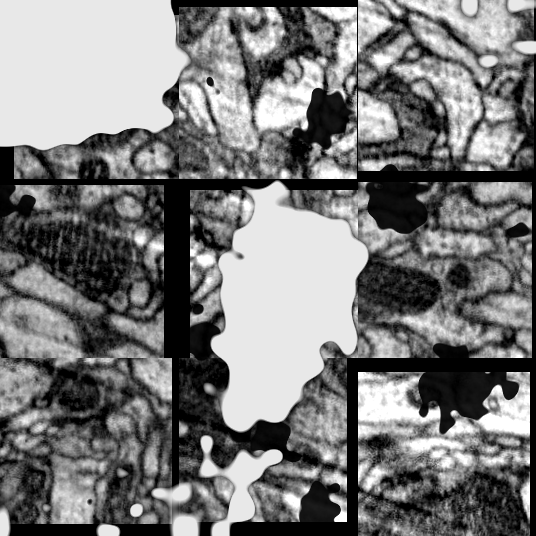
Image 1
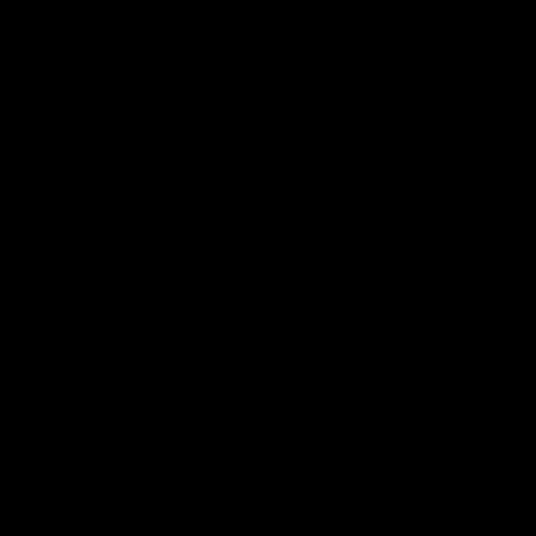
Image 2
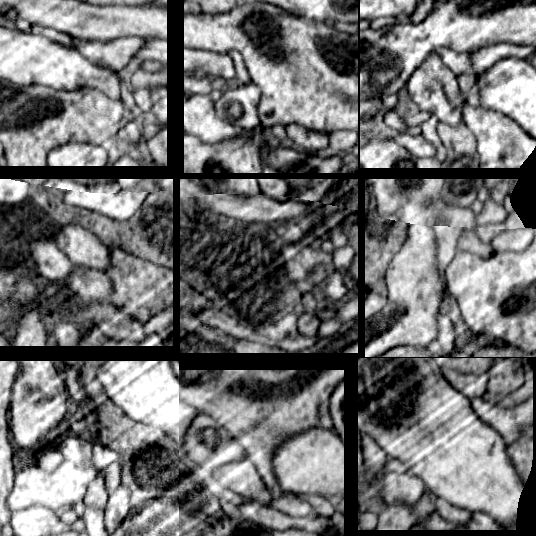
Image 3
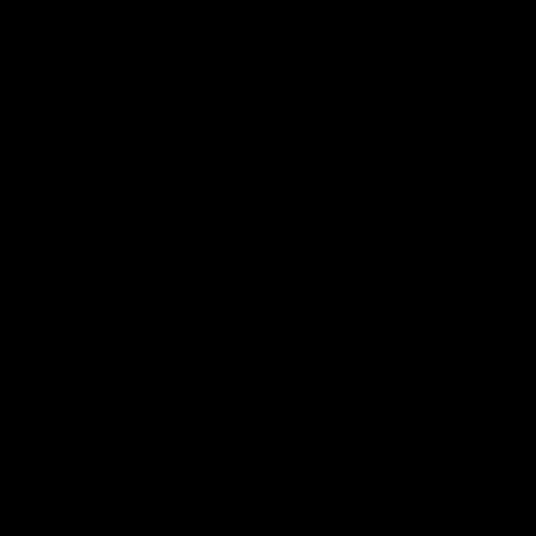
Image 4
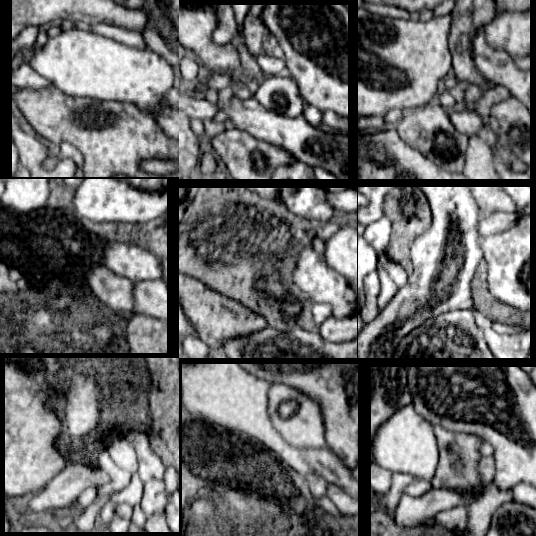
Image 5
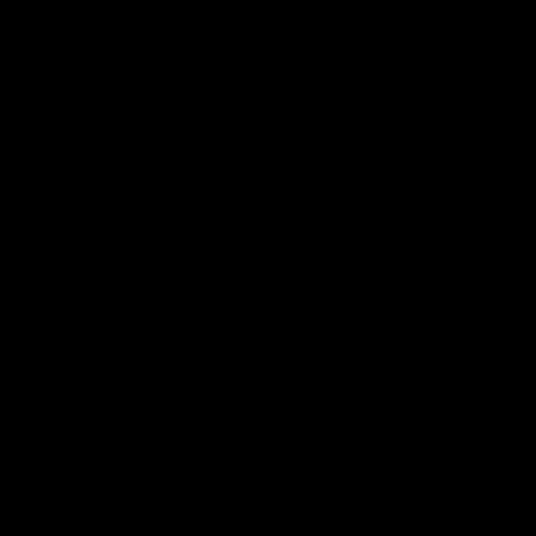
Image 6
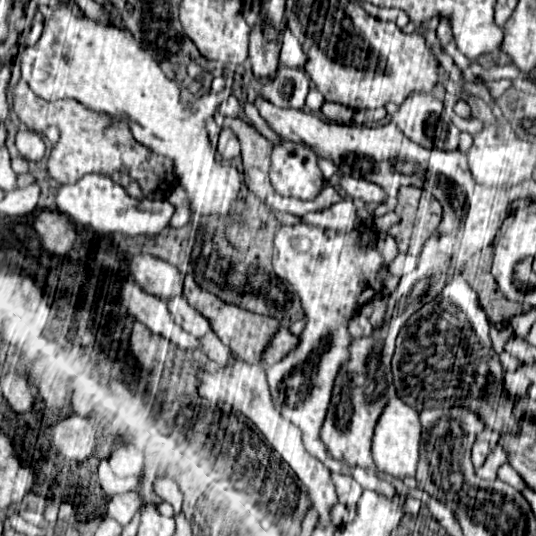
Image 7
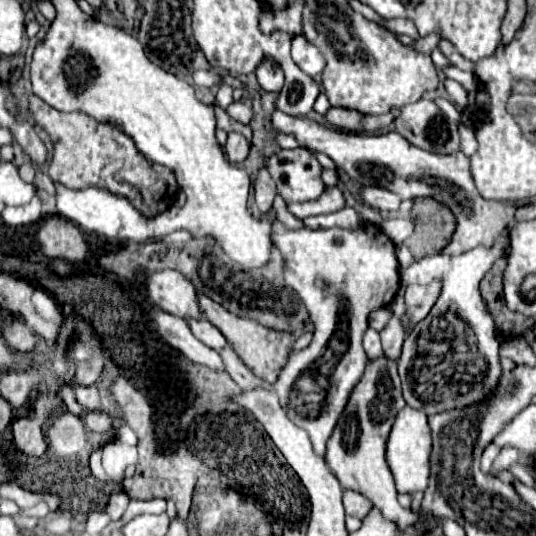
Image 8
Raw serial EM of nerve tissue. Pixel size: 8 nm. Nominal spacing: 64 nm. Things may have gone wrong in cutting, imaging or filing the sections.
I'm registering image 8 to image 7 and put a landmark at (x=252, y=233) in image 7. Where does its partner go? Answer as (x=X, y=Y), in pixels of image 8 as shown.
(x=259, y=240)

